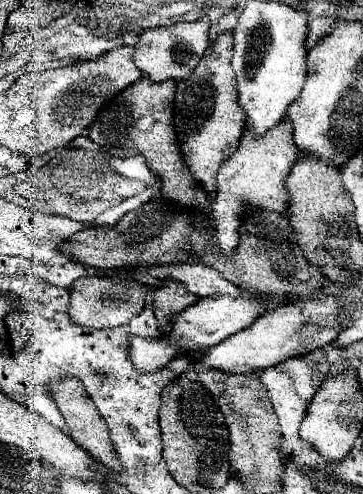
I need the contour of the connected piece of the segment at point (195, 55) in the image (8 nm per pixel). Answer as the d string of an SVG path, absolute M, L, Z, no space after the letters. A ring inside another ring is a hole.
M203 16L195 22L177 22L171 26L149 28L139 34L139 42L135 44L135 64L137 68L149 76L153 82L163 80L181 80L193 72L193 68L203 58L209 48L209 16Z

